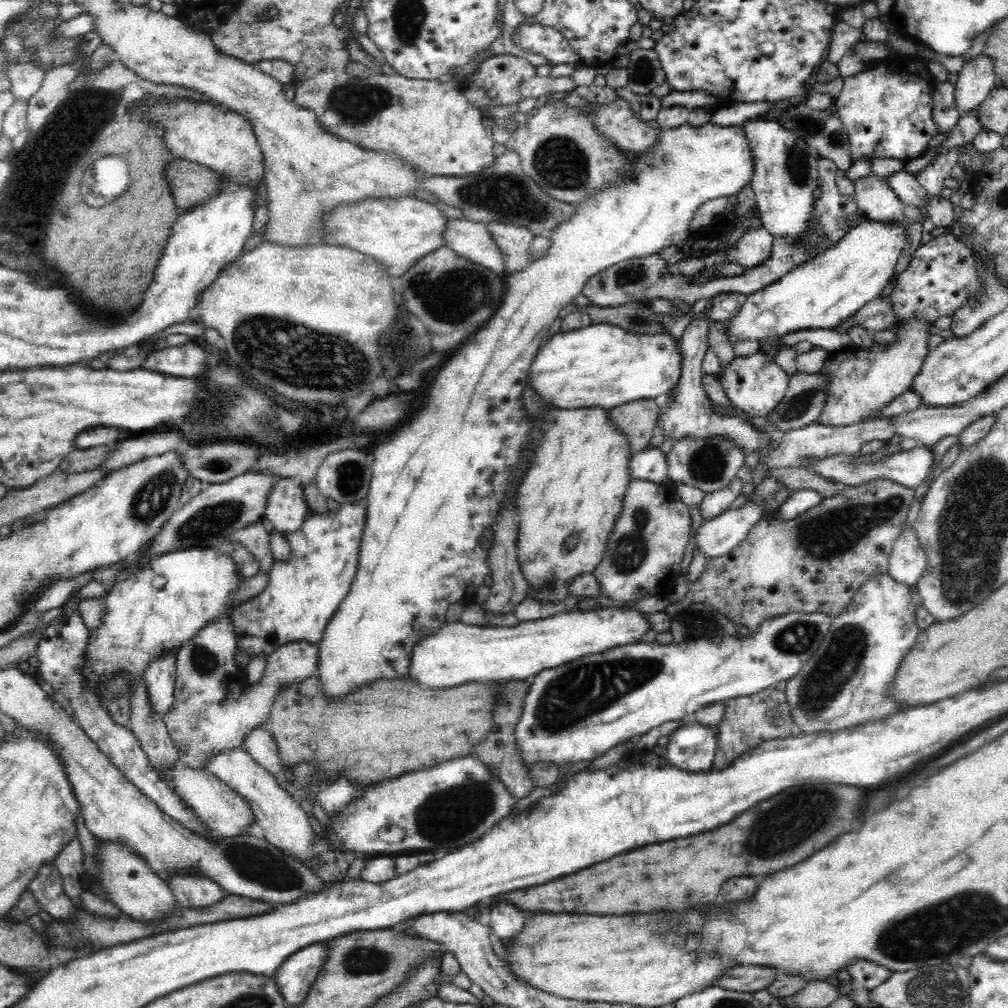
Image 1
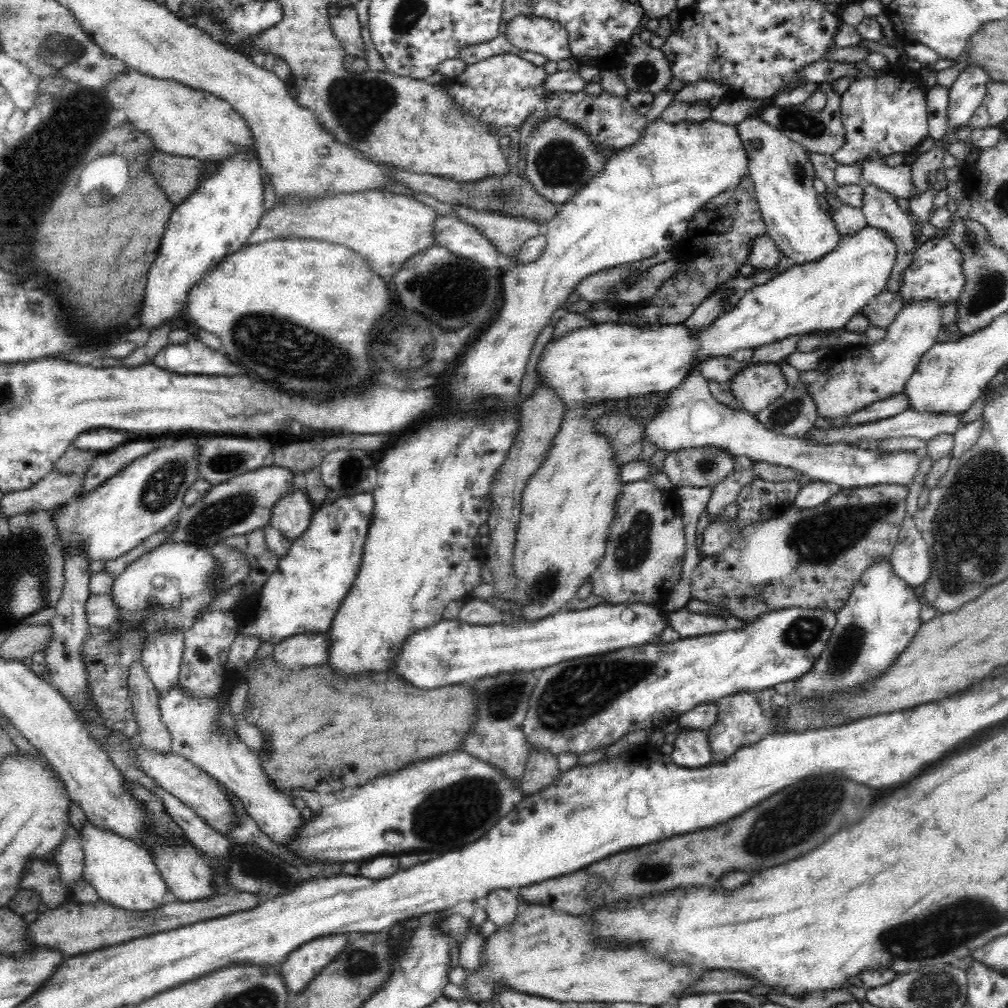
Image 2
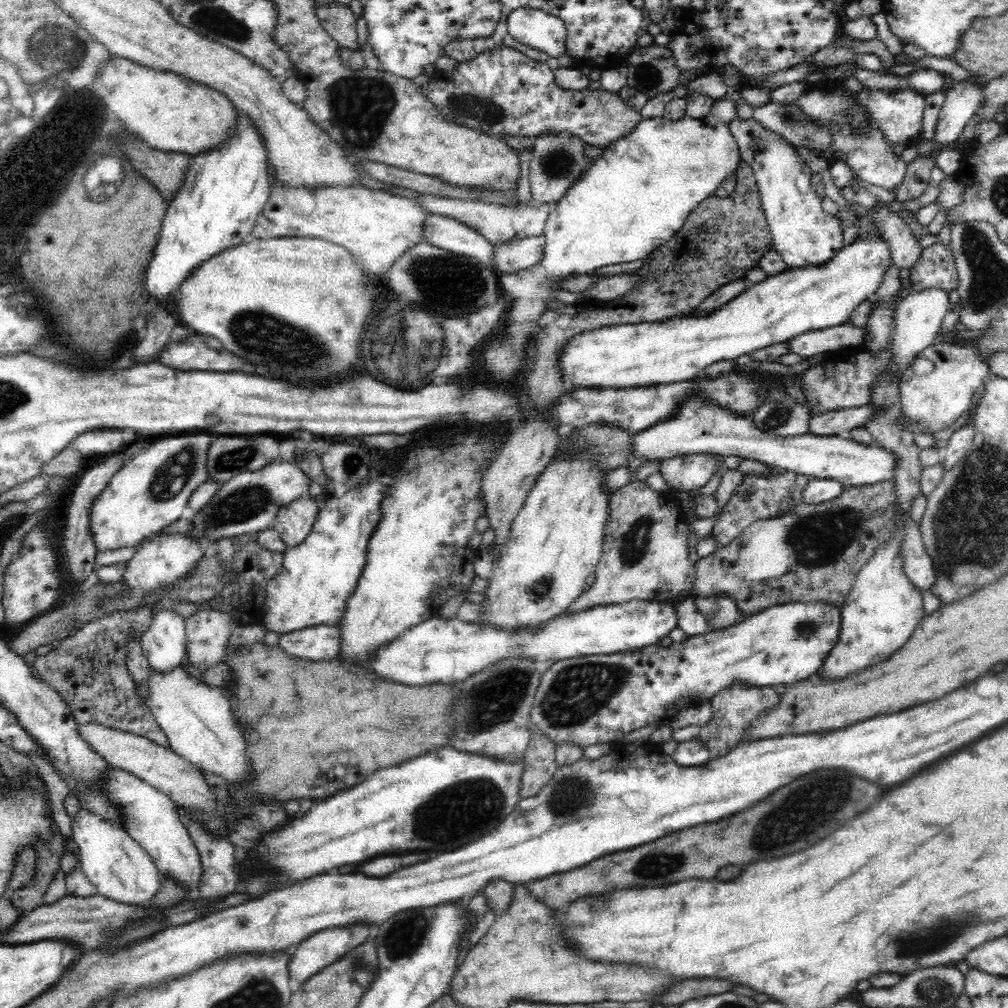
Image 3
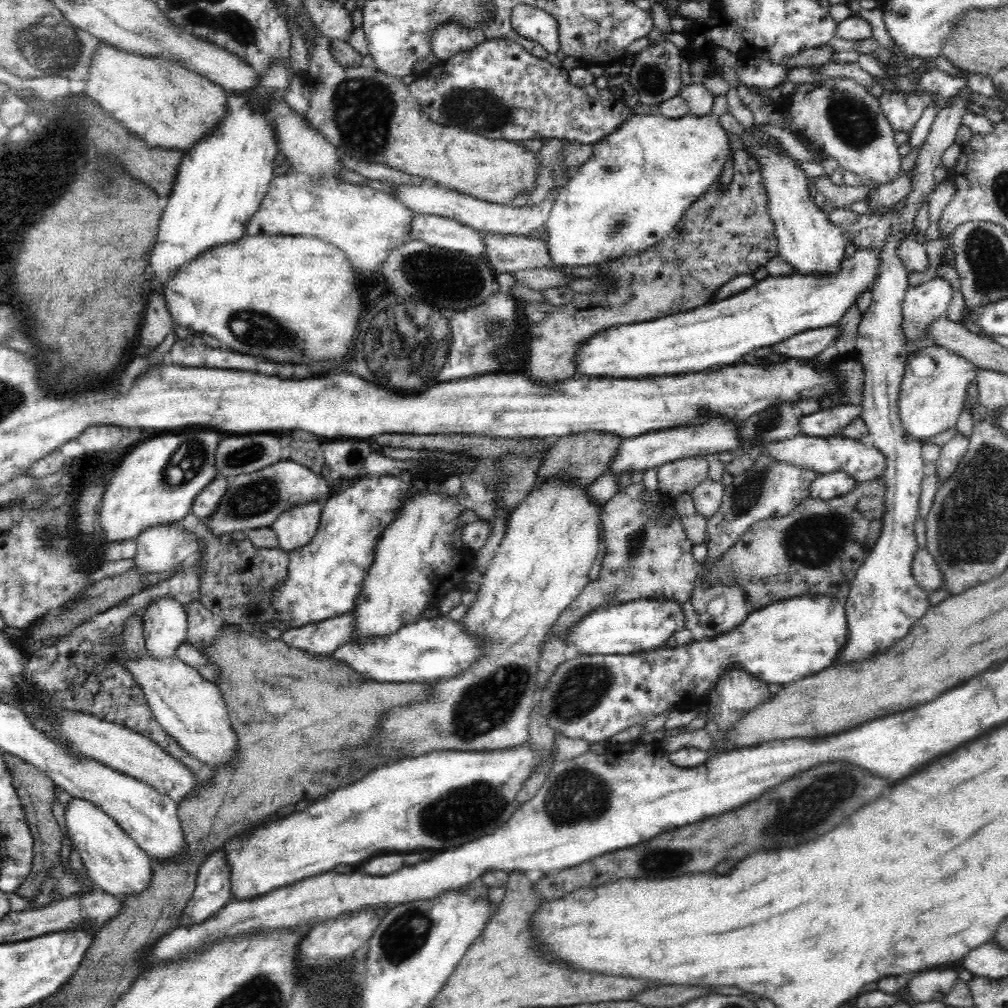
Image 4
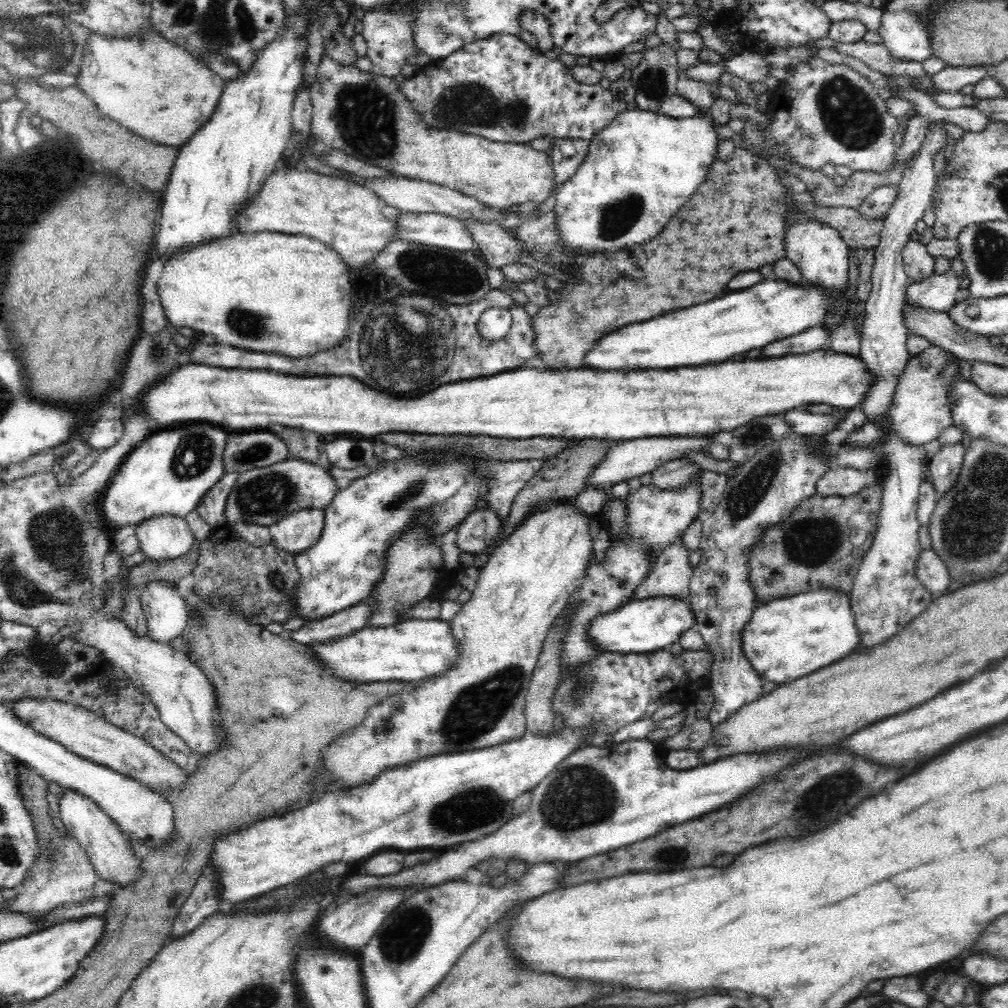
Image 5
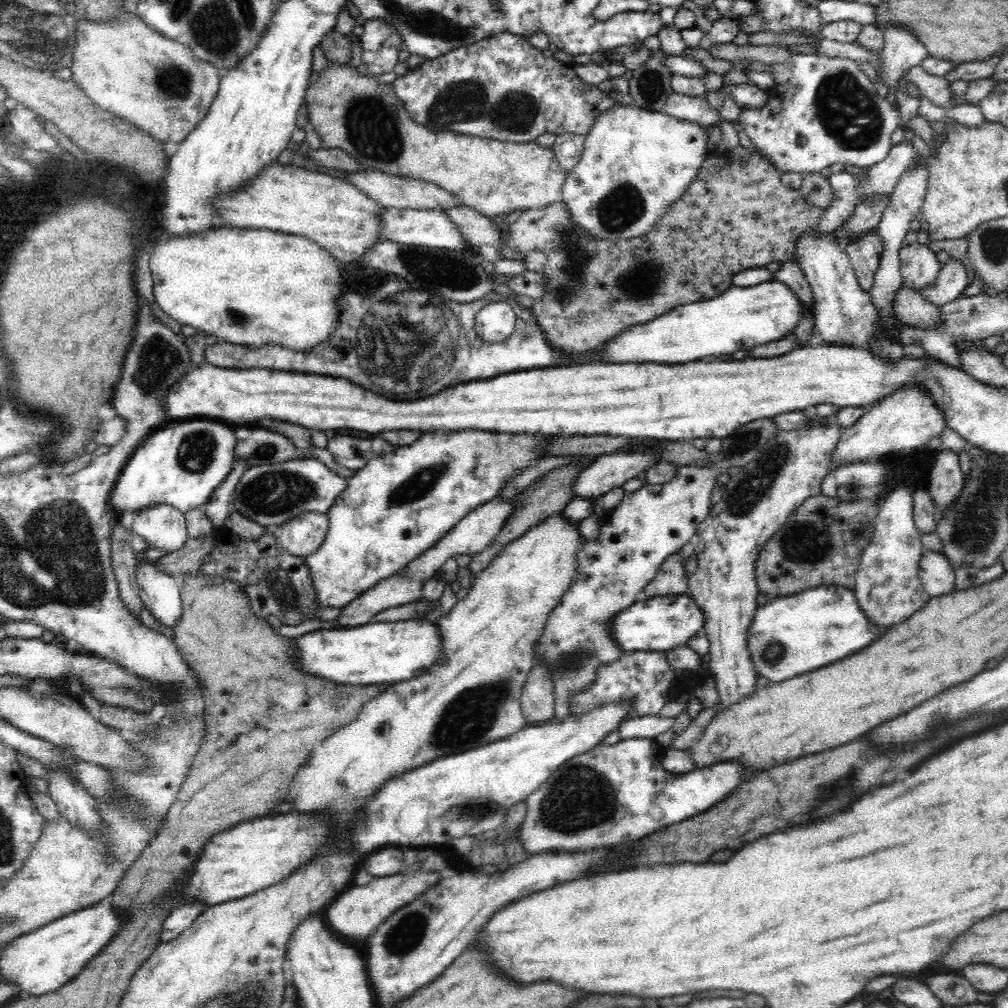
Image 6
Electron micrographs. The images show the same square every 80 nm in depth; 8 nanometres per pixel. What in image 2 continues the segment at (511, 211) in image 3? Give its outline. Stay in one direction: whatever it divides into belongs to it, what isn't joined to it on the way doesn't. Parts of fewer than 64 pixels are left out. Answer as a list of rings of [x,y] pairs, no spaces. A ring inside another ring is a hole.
[[[457,206],[456,212],[462,220],[465,220],[468,224],[473,224],[482,234],[486,235],[486,238],[488,238],[488,240],[490,240],[490,242],[497,248],[503,261],[511,264],[511,266],[506,267],[506,269],[514,268],[514,266],[521,266],[521,262],[519,262],[519,250],[521,249],[521,246],[528,239],[538,236],[538,223],[536,223],[536,221],[530,221],[530,219],[514,218],[508,215],[500,215],[484,211],[474,211],[474,209],[470,209],[466,206]]]

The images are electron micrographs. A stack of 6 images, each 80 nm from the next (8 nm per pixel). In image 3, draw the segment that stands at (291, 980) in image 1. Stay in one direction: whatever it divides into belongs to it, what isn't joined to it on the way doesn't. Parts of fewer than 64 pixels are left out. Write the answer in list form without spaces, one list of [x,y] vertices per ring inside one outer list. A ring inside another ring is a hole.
[[[358,924],[350,928],[330,928],[316,932],[290,951],[288,975],[302,986],[311,976],[340,960],[348,950],[373,935],[371,926]]]

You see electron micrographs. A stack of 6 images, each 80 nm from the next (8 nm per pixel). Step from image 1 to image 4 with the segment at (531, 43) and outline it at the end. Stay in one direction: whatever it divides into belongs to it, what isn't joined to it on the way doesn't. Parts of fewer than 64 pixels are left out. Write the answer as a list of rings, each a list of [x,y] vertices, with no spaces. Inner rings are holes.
[[[530,5],[515,6],[510,25],[520,37],[542,45],[548,54],[561,50],[558,21],[545,10]]]

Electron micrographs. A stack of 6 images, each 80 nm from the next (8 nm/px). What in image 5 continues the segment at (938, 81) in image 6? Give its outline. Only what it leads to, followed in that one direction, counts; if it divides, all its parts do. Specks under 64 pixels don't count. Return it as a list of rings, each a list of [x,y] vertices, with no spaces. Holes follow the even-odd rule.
[[[862,40],[855,43],[836,43],[833,47],[838,52],[858,58],[872,70],[883,75],[918,76],[928,90],[934,90],[930,77],[922,69],[923,62],[900,60],[897,56],[893,56],[884,43],[872,44]]]

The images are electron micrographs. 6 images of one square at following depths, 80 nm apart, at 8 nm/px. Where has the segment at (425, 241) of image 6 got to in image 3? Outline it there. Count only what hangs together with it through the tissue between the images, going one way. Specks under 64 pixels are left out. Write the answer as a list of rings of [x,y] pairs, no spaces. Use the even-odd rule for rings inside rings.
[[[430,215],[423,226],[425,240],[444,250],[472,257],[495,272],[494,249],[487,238],[463,222],[444,215]]]

